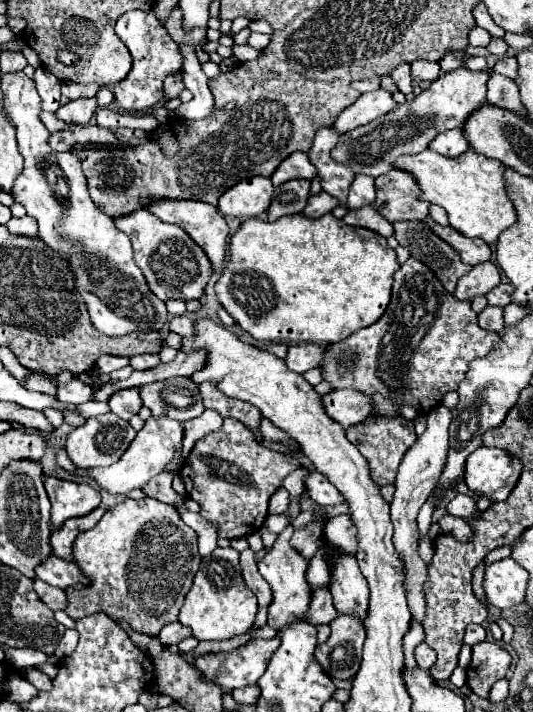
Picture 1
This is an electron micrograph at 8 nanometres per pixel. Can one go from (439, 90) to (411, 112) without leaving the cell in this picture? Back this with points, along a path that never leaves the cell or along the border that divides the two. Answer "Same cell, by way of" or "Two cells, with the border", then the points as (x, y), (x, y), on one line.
Same cell, by way of (427, 102)

